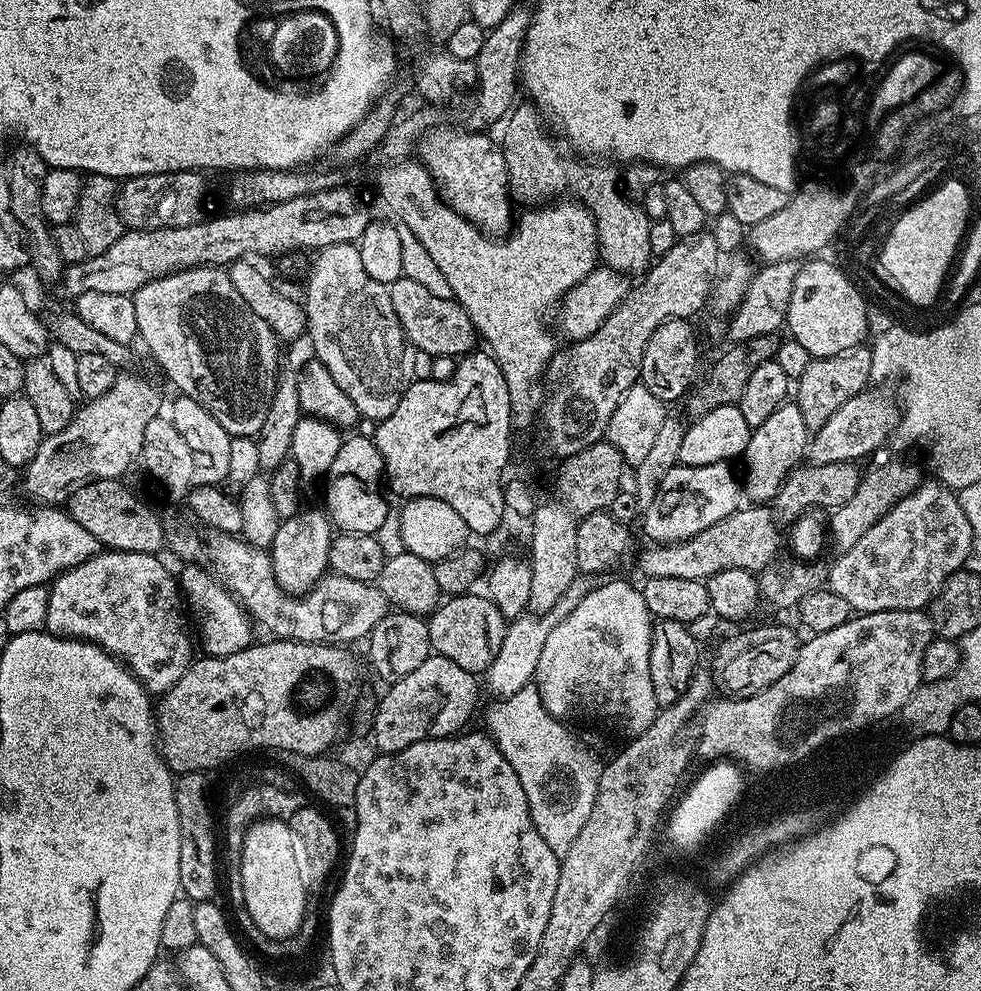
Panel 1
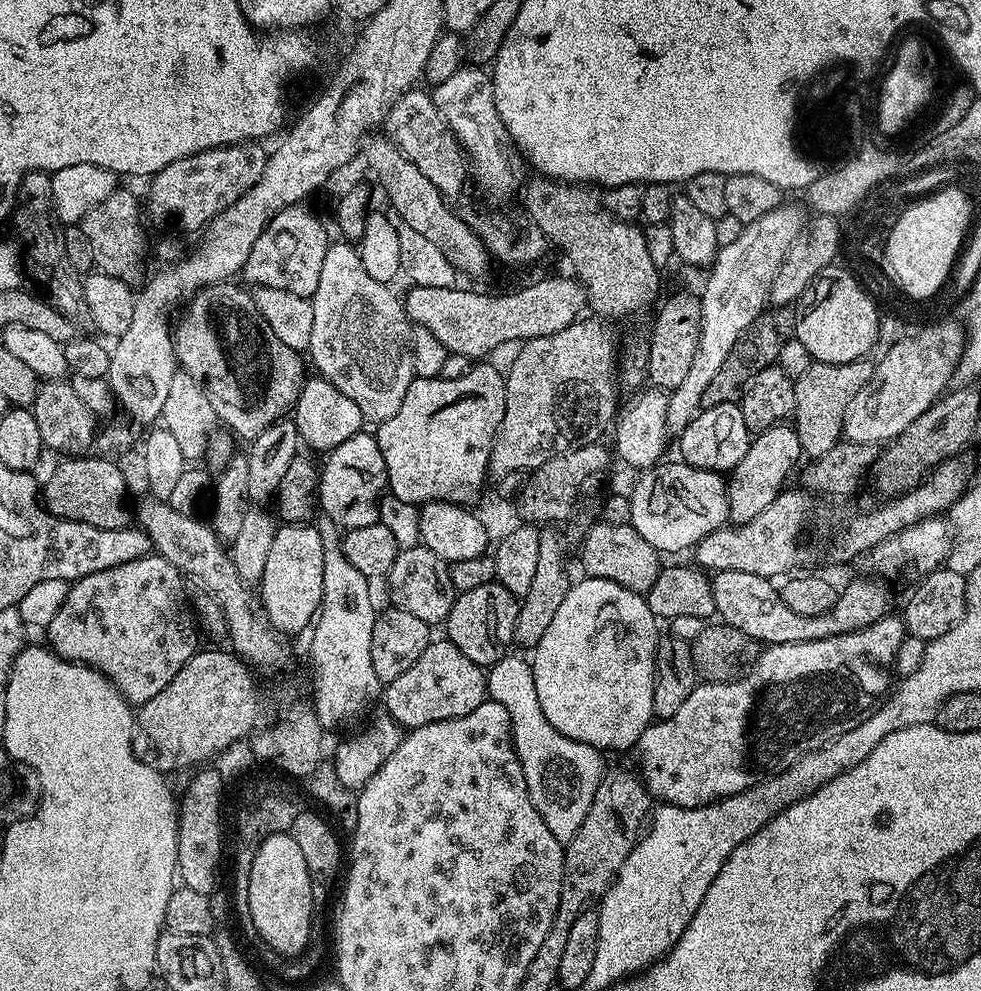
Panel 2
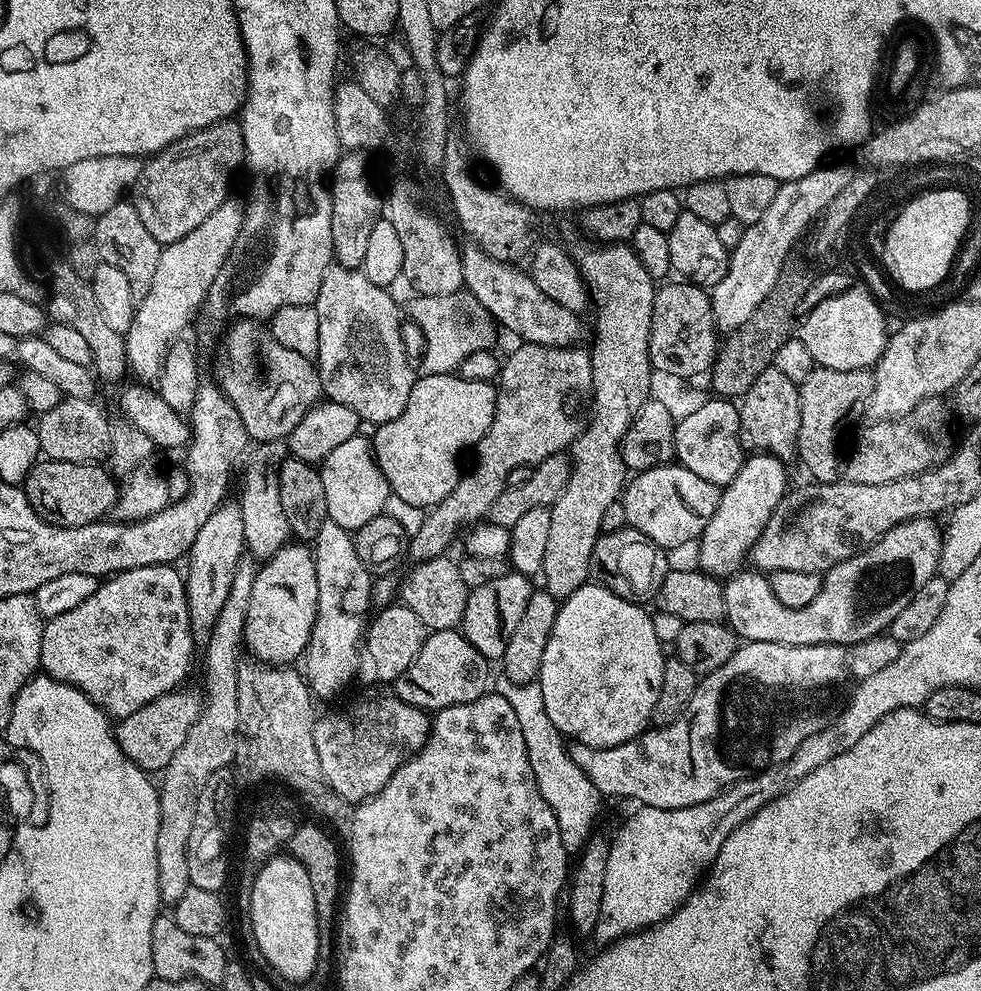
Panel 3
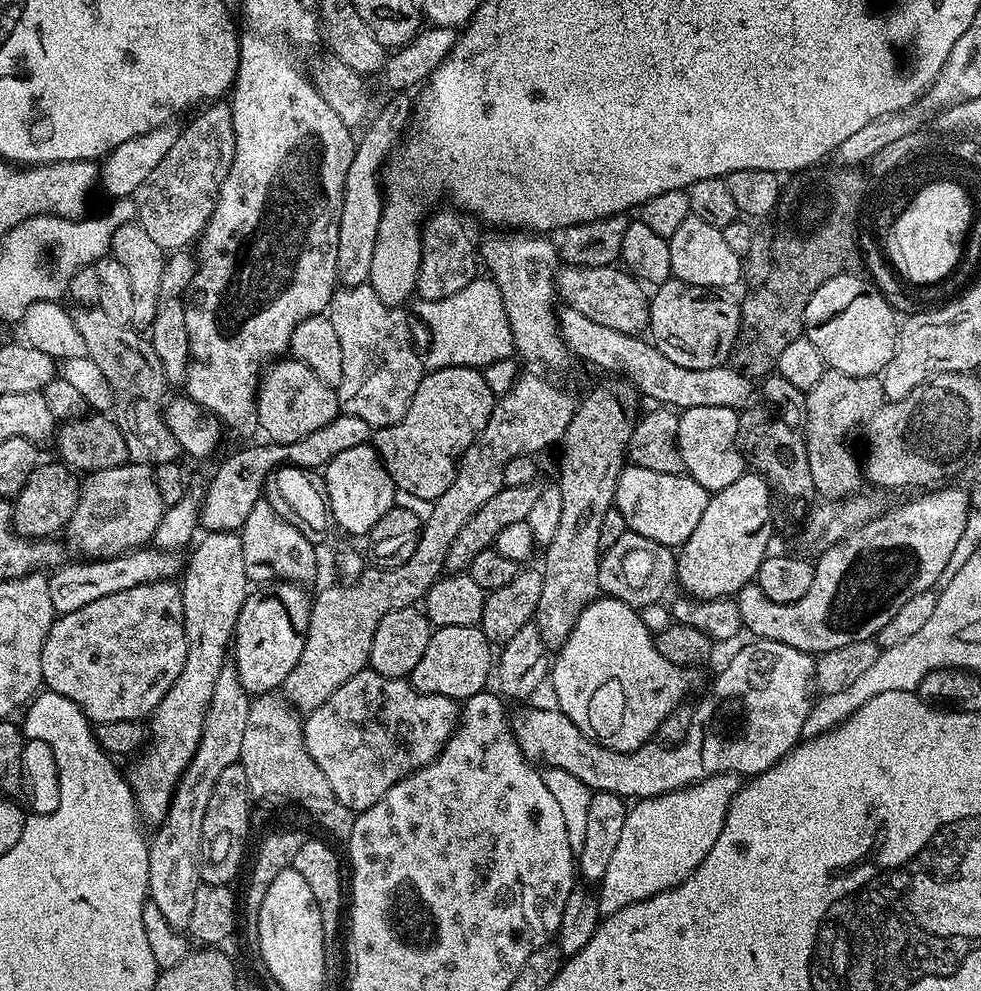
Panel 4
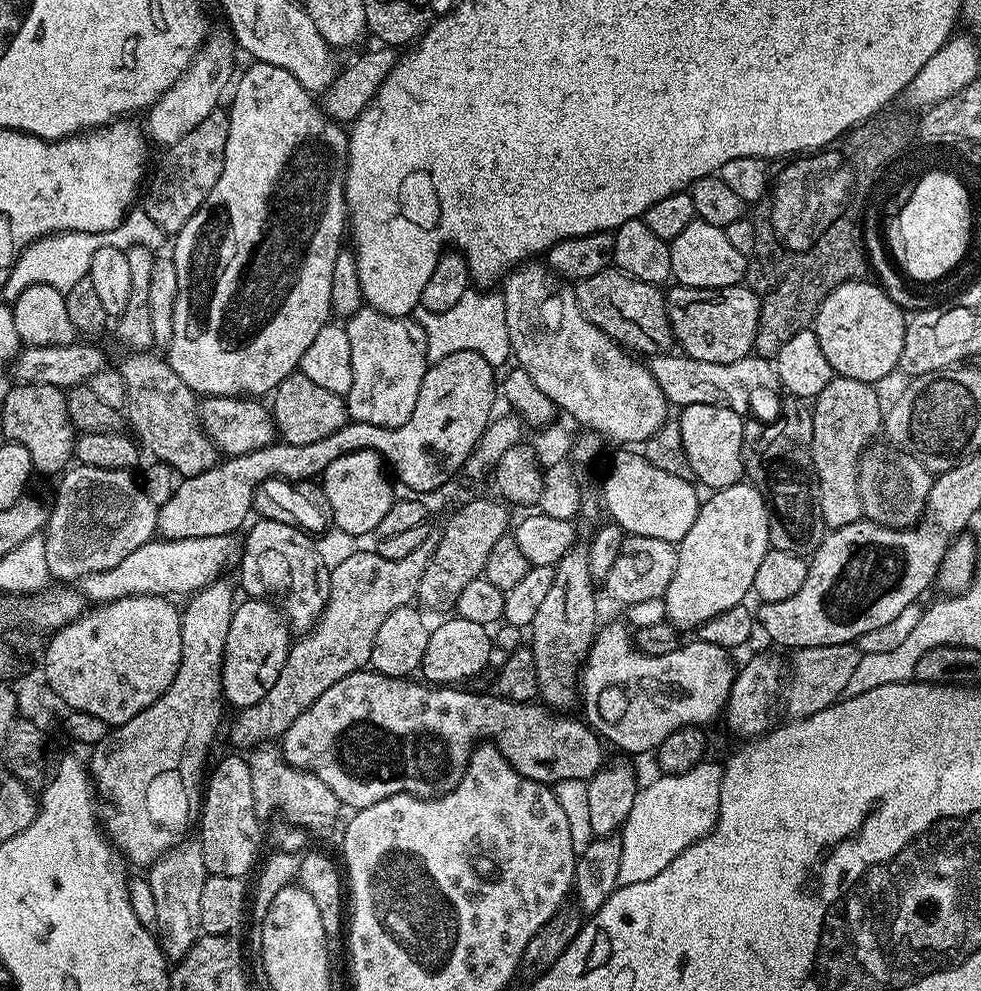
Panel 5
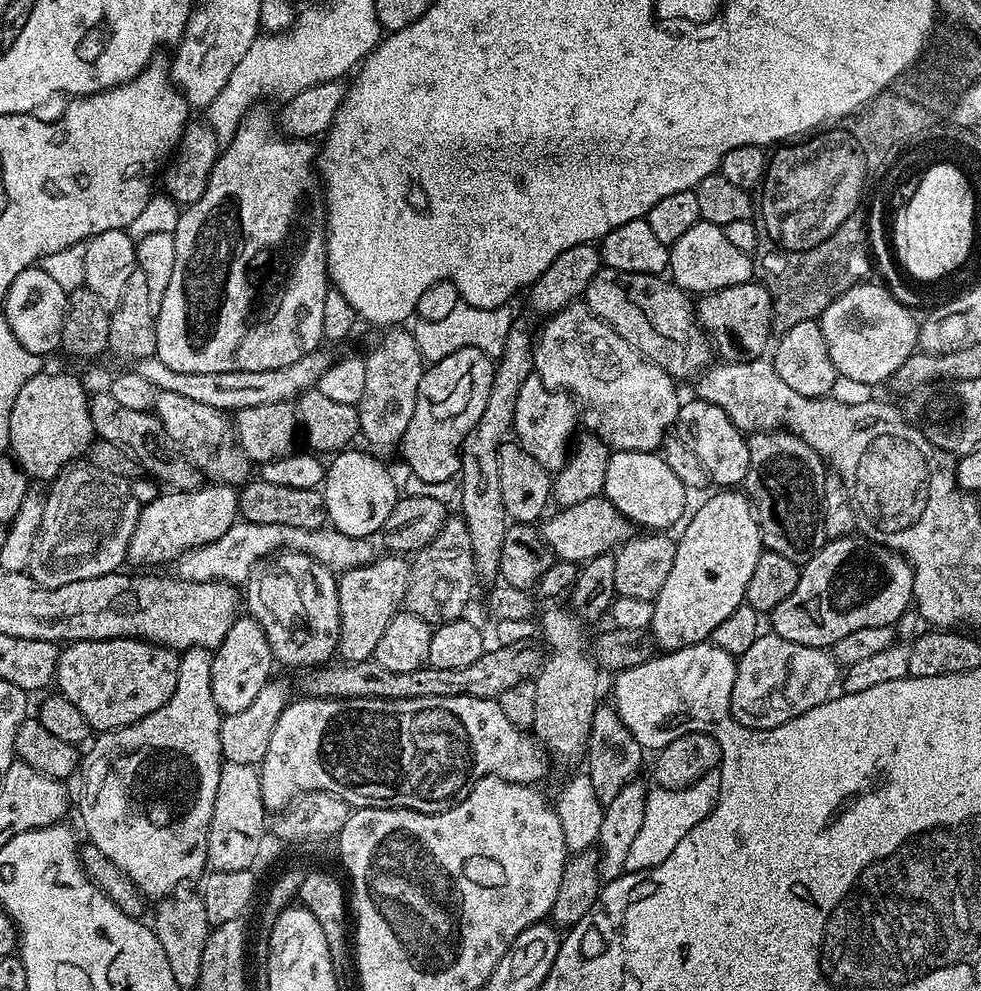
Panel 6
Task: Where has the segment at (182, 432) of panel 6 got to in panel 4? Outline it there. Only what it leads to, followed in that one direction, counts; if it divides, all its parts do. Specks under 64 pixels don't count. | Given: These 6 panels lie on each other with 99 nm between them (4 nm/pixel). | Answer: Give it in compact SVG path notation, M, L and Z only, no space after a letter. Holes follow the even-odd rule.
M76 306L71 314L74 326L78 326L86 342L86 356L98 365L106 382L110 382L110 390L114 390L112 412L122 430L122 438L126 438L129 461L153 466L164 463L168 448L176 448L176 439L164 421L163 410L170 385L164 377L162 362L158 362L158 354L154 354L151 339L143 331L106 318L106 310L99 306Z

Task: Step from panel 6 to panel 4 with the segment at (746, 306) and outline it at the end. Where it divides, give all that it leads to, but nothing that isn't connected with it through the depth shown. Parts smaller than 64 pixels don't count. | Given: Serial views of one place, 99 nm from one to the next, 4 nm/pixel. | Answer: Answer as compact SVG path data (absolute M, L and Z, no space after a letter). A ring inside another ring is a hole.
M670 279L659 285L651 293L648 301L647 331L652 332L650 342L666 358L686 366L690 370L710 370L729 363L732 347L736 344L740 329L741 301L732 297L733 293L726 288L707 288L694 286L678 279Z

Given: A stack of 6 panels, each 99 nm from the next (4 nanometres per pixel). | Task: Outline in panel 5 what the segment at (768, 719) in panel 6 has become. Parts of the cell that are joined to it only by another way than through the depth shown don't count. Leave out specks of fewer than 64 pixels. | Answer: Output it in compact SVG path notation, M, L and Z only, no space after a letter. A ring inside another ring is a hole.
M855 643L835 644L830 647L806 647L797 649L793 653L792 676L789 684L787 681L782 694L782 700L784 696L784 708L789 715L788 718L797 720L813 716L820 710L828 708L829 705L835 704L836 701L841 699L842 692L844 688L846 688L849 679L852 678L861 655L859 645Z

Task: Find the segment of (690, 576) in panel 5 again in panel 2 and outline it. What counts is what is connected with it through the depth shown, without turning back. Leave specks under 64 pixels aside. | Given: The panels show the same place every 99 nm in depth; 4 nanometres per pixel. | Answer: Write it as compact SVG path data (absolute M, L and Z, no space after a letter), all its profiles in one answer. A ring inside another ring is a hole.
M791 423L775 424L765 432L755 433L754 439L746 450L746 458L738 462L738 466L732 469L726 480L729 498L728 520L733 525L738 525L750 522L750 518L758 518L758 514L762 514L762 510L766 510L766 506L770 506L770 502L774 502L774 498L778 498L778 494L784 491L789 483L788 471L791 470L792 463L798 458L801 459L801 456L798 434Z

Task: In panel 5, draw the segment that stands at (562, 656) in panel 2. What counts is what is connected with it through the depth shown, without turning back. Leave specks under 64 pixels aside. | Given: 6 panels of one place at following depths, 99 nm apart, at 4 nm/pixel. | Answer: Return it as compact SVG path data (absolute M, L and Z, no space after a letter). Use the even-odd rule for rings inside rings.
M627 623L608 624L605 628L603 625L596 633L578 677L578 696L582 704L584 700L583 719L595 726L609 745L612 743L624 752L655 753L668 733L689 726L708 726L719 712L721 715L734 679L734 667L728 661L728 656L725 649L710 646L710 642L702 642L698 638L693 639L693 644L681 643L670 654L643 656L636 649Z

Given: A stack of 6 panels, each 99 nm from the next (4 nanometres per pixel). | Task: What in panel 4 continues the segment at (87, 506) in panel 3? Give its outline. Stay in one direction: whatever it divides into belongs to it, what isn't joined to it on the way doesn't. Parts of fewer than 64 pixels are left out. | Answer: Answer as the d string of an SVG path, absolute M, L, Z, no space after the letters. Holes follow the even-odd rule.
M63 462L37 464L34 474L26 478L26 486L11 501L12 529L29 540L55 537L56 531L67 529L68 522L80 501L81 481L77 473Z

